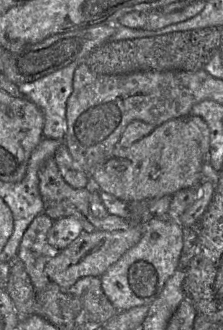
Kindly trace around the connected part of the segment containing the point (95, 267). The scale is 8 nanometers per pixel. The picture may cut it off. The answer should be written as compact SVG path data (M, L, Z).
M150 201L128 203L131 205L131 226L119 231L83 232L73 243L51 258L45 265L45 273L50 281L60 287L69 288L79 279L87 276L101 277L110 266L116 263L129 249L135 246L143 236L143 224L149 216Z

